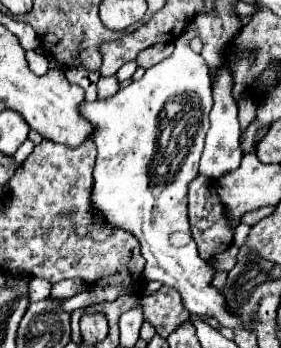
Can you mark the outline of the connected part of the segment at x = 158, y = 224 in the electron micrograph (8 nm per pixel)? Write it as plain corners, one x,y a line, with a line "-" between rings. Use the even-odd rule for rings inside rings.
182,33
174,43
174,53
158,65
150,67
140,81
132,81
110,99
98,99
94,103
86,101
82,105
82,115
96,125
94,143
98,147
98,157
92,187
92,211
110,227
136,235
140,241
142,257
146,259
142,273
144,279
154,279
174,287
182,295
184,307
192,315
212,315
224,327
242,327
250,331
246,323
232,319
232,315
224,311
224,299
220,299
220,291
210,285
214,269
204,259
200,259
188,225
188,185
198,175
198,161
202,155
206,131
210,127
208,113
212,109
210,73
200,53
192,51
192,37
192,33
-
168,105
178,105
176,115
168,111

